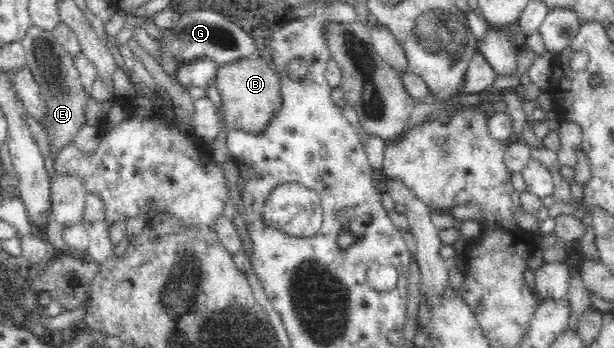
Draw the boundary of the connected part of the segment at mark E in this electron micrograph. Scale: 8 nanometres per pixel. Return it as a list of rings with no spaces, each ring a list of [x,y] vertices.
[[[31,25],[22,38],[21,44],[25,63],[30,66],[39,87],[41,113],[37,120],[43,126],[45,136],[47,136],[49,152],[51,152],[51,160],[54,160],[53,167],[56,172],[58,156],[74,144],[75,136],[87,122],[85,107],[90,97],[81,83],[81,76],[72,59],[73,54],[55,38],[52,30],[43,30]]]

